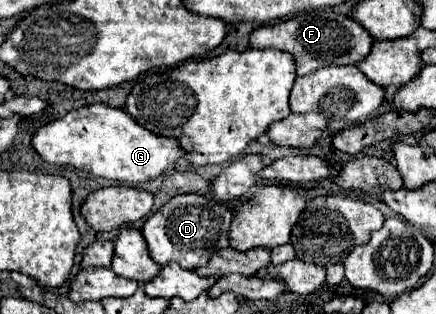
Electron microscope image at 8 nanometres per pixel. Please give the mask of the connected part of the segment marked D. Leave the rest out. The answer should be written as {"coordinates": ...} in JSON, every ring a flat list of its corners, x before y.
{"coordinates":[[180,194,168,200,156,214,152,214,142,226,142,236,148,244,150,258,160,266,178,262,186,270,204,266,210,256,222,248,228,248,228,230,232,212,214,200,198,194]]}

